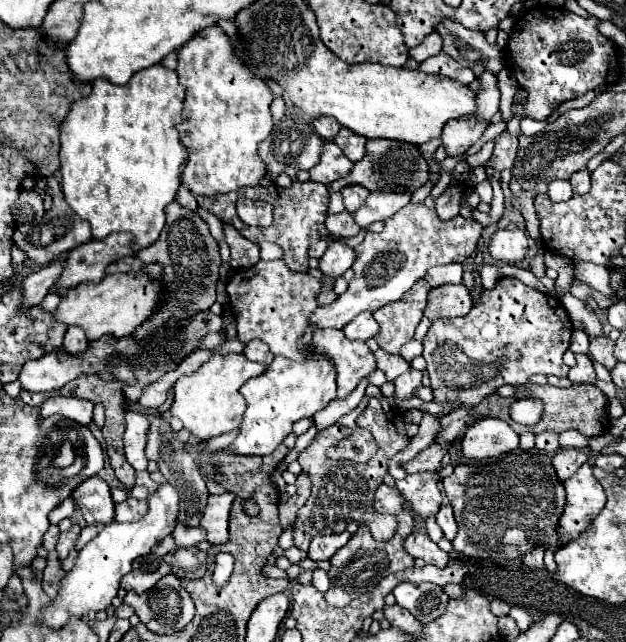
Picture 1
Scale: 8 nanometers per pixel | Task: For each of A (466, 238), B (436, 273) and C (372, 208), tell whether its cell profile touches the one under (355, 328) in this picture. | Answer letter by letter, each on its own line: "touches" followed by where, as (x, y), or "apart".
A: touches (355, 316)
B: apart
C: apart

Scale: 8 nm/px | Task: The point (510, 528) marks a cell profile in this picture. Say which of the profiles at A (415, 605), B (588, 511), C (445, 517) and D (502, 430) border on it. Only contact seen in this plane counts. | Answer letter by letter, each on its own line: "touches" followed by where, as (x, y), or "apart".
A: apart
B: touches (561, 513)
C: touches (455, 521)
D: touches (511, 451)

